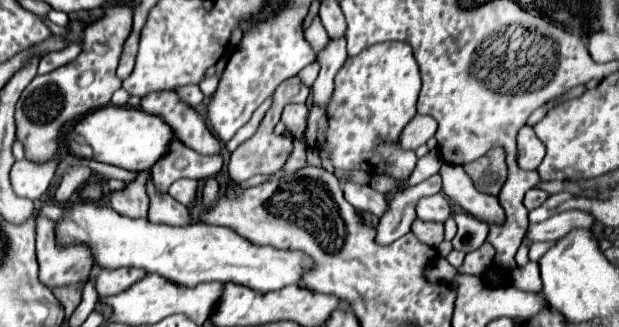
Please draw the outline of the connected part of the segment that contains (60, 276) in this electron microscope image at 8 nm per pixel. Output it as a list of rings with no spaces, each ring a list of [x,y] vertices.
[[[39,216],[37,218],[37,260],[39,280],[49,286],[65,286],[73,282],[87,282],[93,264],[89,246],[75,244],[73,248],[59,248],[55,240],[55,222]]]

